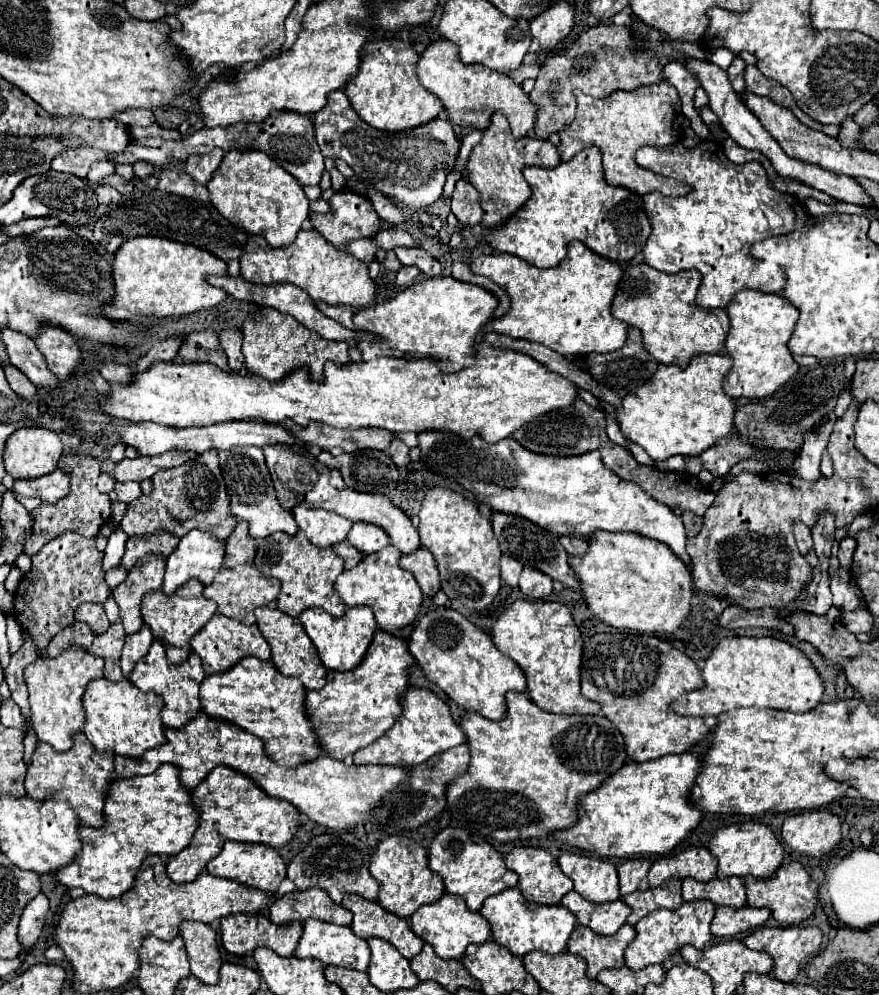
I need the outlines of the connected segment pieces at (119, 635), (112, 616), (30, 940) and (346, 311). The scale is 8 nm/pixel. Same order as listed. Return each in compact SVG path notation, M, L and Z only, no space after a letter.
M117 622L117 624L111 624L107 632L99 634L93 640L93 646L89 650L93 656L105 658L105 678L111 682L119 682L123 678L121 666L117 666L123 650L123 640L125 640L125 632L121 622Z
M111 594L104 603L103 607L106 612L106 615L111 623L115 623L120 620L120 611L117 603L113 599L113 595Z
M41 892L33 898L33 902L29 902L23 910L21 922L19 922L19 942L23 942L25 946L33 946L45 926L45 918L49 912L49 898Z
M315 302L317 308L326 316L333 318L333 320L339 322L341 325L351 330L359 330L353 323L353 310L346 306L333 306L324 302Z

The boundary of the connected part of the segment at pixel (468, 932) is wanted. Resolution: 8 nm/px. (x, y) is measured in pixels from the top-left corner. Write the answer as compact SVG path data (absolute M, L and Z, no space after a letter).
M445 894L439 902L435 904L427 904L421 906L411 918L409 924L413 928L413 932L423 938L427 944L433 946L435 954L445 958L445 960L453 960L453 958L461 958L465 954L465 948L469 944L479 944L485 940L491 940L491 928L489 922L481 916L481 912L471 912L465 904L465 900L461 896L453 896L453 894Z

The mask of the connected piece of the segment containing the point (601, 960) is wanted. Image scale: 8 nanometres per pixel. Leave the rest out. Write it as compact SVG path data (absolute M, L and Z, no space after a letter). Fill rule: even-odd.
M623 924L621 930L613 936L599 936L587 926L575 926L567 950L587 960L587 976L597 978L603 968L621 968L625 966L625 948L635 940L637 930L629 924Z

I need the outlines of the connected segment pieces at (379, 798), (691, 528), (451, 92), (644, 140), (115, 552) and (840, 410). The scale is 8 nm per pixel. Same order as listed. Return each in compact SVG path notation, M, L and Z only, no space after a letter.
M199 712L197 718L193 718L185 728L165 730L167 744L159 746L157 750L149 750L145 758L139 758L137 762L129 762L129 758L117 758L115 756L115 774L121 778L133 778L133 776L145 776L153 774L163 762L177 764L181 768L181 780L183 786L189 790L197 788L207 774L219 766L231 766L247 776L251 776L261 788L265 788L271 796L283 798L297 806L299 812L307 814L313 822L347 832L349 828L369 820L375 810L383 804L385 794L391 794L409 778L409 770L401 766L345 766L343 762L321 756L313 764L305 764L299 768L287 768L277 764L275 760L269 760L269 754L265 752L265 746L261 738L245 732L237 726L237 740L231 740L229 744L221 744L217 740L217 720L209 718L205 712Z
M685 512L683 514L683 524L685 524L685 530L687 530L687 536L697 536L699 530L701 530L701 524L703 520L699 516L693 516L693 512Z
M437 40L425 48L417 66L417 76L427 90L445 102L445 108L449 110L449 122L457 126L473 126L485 130L495 112L505 114L515 138L527 136L535 126L537 106L531 102L529 94L525 94L509 74L495 72L485 66L463 64L457 46L449 40Z
M669 82L643 86L631 92L617 90L605 98L591 98L577 90L577 116L559 134L559 154L563 160L571 160L585 146L599 146L603 154L605 180L613 186L625 186L637 194L649 194L653 190L665 196L687 194L685 186L673 178L645 170L635 162L635 152L641 146L671 146L679 140L679 128L683 114L679 110L679 94Z
M119 528L116 529L118 531L112 532L105 549L105 555L102 560L102 569L104 573L120 564L120 561L125 552L125 543L129 538L125 532L119 530Z
M848 384L846 389L840 394L837 401L837 405L834 409L834 413L837 419L840 419L843 416L851 402L852 396L850 393L850 385Z

